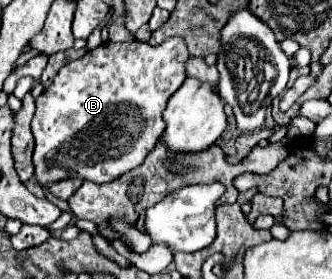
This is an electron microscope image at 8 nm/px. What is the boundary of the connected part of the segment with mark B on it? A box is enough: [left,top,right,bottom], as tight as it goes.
[32,37,190,185]

